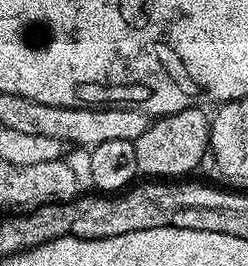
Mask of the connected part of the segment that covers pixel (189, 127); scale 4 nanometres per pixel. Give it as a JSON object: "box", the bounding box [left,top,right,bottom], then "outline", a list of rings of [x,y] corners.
{"box":[134,107,210,178],"outline":[[[203,107],[187,108],[181,112],[175,112],[169,116],[162,116],[153,119],[149,123],[148,129],[134,141],[136,153],[138,154],[138,166],[143,175],[148,178],[184,178],[187,172],[192,172],[200,163],[203,162],[204,156],[210,152],[210,116]]]}

